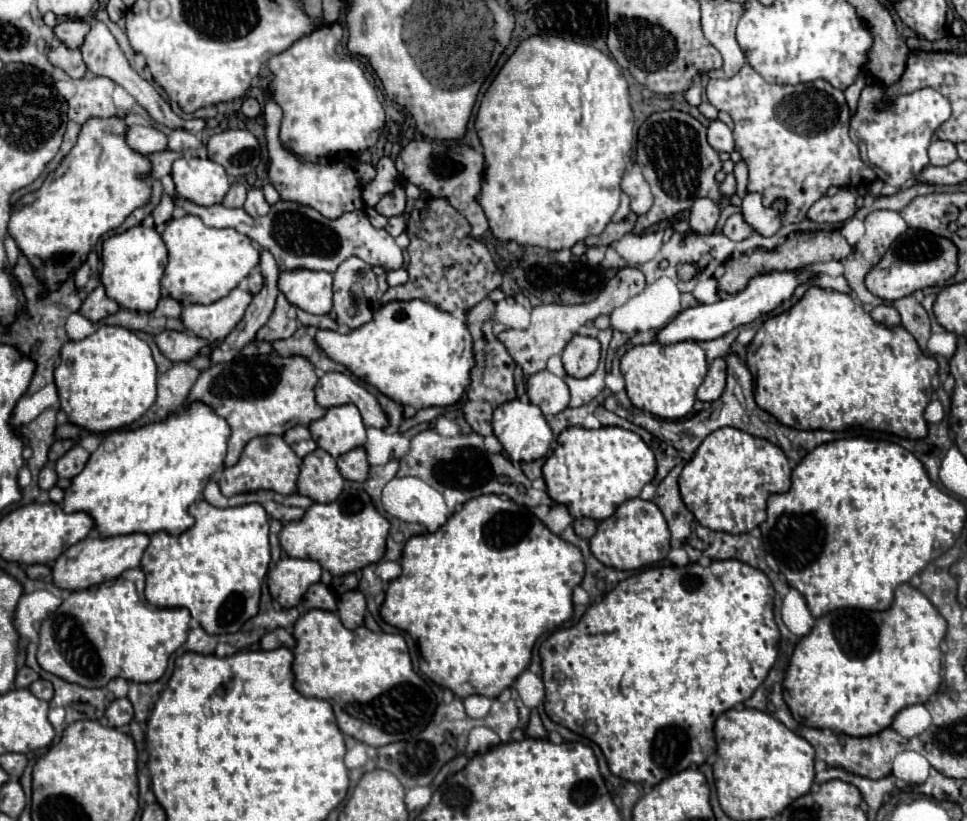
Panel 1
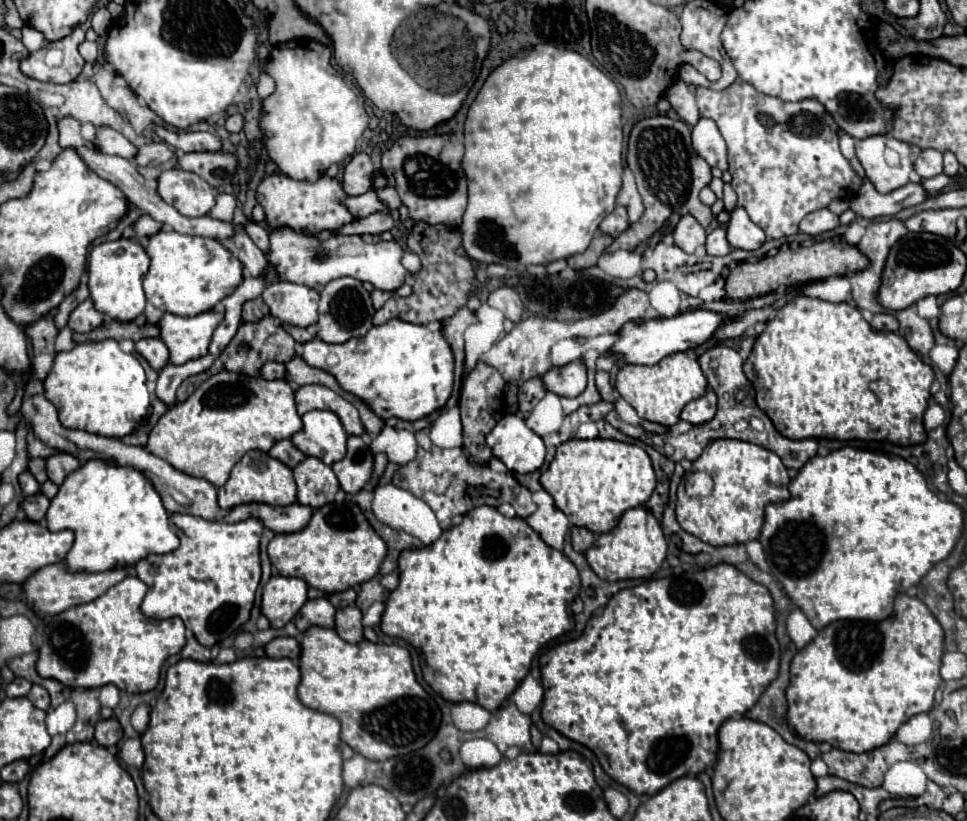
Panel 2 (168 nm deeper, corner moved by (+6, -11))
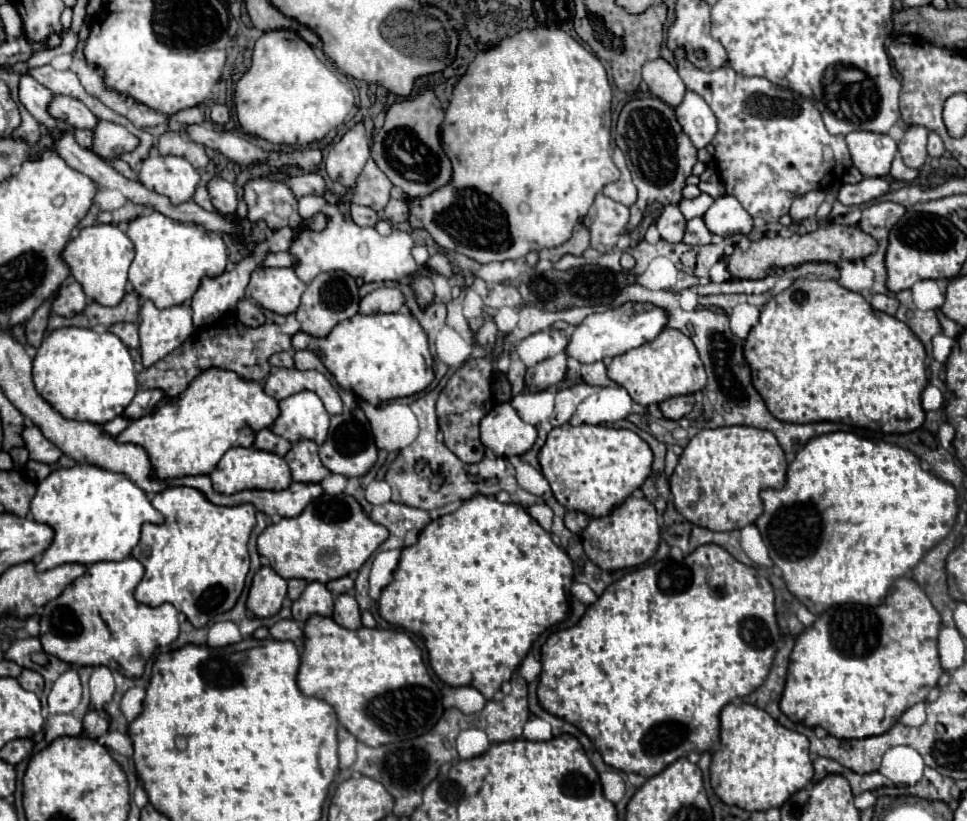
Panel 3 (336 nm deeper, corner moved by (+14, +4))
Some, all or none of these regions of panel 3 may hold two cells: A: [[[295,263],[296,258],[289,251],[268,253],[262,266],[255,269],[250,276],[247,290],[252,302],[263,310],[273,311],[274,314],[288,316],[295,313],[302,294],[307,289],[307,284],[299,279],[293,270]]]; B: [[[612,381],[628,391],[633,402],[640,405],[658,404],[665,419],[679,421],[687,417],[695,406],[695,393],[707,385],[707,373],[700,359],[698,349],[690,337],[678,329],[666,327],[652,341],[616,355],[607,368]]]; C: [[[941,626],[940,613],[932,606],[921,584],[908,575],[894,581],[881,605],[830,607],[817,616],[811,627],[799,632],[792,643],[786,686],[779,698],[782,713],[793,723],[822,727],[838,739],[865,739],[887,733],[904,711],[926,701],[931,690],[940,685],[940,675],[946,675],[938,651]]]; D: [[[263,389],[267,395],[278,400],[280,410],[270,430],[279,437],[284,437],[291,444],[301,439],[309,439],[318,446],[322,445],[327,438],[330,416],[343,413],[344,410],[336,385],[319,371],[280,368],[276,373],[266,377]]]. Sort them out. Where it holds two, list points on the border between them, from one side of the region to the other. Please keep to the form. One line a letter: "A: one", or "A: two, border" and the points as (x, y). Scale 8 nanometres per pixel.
A: two, border (262, 266), (277, 267), (292, 268)
B: two, border (692, 395), (682, 394), (666, 398), (658, 404)
C: one
D: two, border (278, 400), (294, 392), (306, 389), (312, 391), (319, 398), (323, 407), (330, 415)

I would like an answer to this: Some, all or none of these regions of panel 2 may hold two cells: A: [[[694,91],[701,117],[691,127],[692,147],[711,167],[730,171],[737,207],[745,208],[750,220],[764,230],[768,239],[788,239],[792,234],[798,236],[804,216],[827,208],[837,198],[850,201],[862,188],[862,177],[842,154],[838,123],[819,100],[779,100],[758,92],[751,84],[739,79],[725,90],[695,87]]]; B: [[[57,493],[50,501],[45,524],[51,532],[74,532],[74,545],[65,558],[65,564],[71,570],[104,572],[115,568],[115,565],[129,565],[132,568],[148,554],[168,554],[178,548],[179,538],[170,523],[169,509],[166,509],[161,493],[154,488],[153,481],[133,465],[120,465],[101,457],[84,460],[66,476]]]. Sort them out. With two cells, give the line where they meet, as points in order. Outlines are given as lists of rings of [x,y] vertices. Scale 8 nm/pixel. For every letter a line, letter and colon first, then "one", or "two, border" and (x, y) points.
A: two, border (701, 117), (709, 117), (724, 140), (727, 148), (728, 169)
B: one

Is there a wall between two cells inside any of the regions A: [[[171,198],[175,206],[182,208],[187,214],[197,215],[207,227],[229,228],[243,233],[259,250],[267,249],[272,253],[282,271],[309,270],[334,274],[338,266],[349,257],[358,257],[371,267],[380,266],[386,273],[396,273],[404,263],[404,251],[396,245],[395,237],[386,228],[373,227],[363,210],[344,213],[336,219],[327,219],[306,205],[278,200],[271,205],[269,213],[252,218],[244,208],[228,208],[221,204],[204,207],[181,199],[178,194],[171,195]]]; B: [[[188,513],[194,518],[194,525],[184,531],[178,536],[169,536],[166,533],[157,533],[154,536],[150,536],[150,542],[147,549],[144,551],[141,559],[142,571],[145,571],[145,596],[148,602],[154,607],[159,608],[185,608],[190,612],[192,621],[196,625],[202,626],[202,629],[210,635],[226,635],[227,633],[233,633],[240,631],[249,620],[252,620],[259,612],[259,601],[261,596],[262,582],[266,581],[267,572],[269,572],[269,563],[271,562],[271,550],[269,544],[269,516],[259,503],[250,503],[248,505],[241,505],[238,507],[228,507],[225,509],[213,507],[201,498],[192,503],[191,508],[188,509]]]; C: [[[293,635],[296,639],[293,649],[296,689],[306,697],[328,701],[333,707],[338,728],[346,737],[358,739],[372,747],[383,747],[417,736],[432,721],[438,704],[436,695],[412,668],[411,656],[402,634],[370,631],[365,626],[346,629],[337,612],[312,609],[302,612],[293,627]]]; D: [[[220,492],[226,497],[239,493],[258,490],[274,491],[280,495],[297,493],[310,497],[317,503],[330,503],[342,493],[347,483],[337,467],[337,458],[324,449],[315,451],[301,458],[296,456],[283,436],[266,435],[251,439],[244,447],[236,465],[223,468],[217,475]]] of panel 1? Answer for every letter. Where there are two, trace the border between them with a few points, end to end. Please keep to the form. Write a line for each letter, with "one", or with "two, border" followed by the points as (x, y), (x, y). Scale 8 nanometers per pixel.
A: one
B: one
C: one
D: two, border (302, 458), (296, 481), (297, 491)

